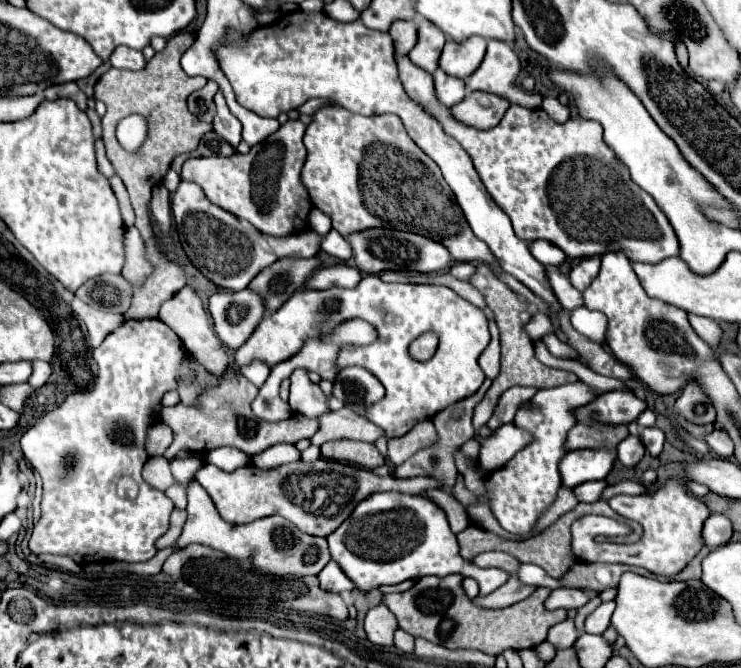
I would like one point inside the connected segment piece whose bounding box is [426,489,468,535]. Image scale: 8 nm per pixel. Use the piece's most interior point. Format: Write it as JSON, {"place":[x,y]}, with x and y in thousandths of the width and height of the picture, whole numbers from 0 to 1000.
{"place":[613,765]}

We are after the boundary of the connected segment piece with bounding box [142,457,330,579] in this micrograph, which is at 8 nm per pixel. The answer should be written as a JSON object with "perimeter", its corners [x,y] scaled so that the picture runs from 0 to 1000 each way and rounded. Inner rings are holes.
{"perimeter":[[[205,684],[197,690],[194,705],[192,705],[194,720],[200,726],[205,726],[208,732],[224,734],[224,741],[243,762],[251,759],[251,732],[254,732],[254,780],[251,780],[246,804],[240,810],[240,822],[248,822],[251,816],[259,816],[259,813],[273,813],[278,819],[289,819],[289,822],[305,828],[308,837],[329,840],[329,837],[340,834],[340,846],[345,852],[351,852],[354,858],[364,861],[364,864],[378,864],[378,867],[386,861],[394,861],[394,864],[429,861],[437,852],[437,846],[445,840],[440,807],[421,804],[421,801],[402,795],[389,777],[370,771],[370,774],[348,777],[335,786],[310,786],[310,783],[300,780],[283,741],[270,729],[267,720],[262,720],[262,711],[273,696],[275,696],[275,690],[265,687],[265,684],[235,687],[235,690],[224,690],[219,684]],[[232,711],[235,711],[235,717],[232,717]]]}

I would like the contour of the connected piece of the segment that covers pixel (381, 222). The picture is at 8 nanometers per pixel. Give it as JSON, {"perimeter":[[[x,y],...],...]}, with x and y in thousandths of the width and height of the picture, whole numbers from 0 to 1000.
{"perimeter":[[[445,154],[424,169],[421,184],[410,202],[410,217],[416,223],[416,235],[408,253],[408,274],[418,289],[421,307],[448,328],[448,340],[459,352],[467,355],[478,346],[499,340],[529,340],[537,346],[588,358],[607,376],[610,391],[653,391],[669,397],[661,373],[634,346],[634,337],[629,334],[613,298],[613,289],[596,268],[591,250],[586,250],[586,244],[580,244],[580,235],[575,235],[570,223],[564,223],[564,217],[548,202],[540,175],[526,169],[489,175],[459,160],[456,154]]]}

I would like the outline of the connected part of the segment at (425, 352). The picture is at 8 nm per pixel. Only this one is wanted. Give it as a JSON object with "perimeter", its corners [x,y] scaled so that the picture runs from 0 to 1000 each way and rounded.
{"perimeter":[[[570,499],[564,507],[553,516],[553,534],[561,540],[575,540],[586,531],[591,519],[591,501],[588,499]]]}

